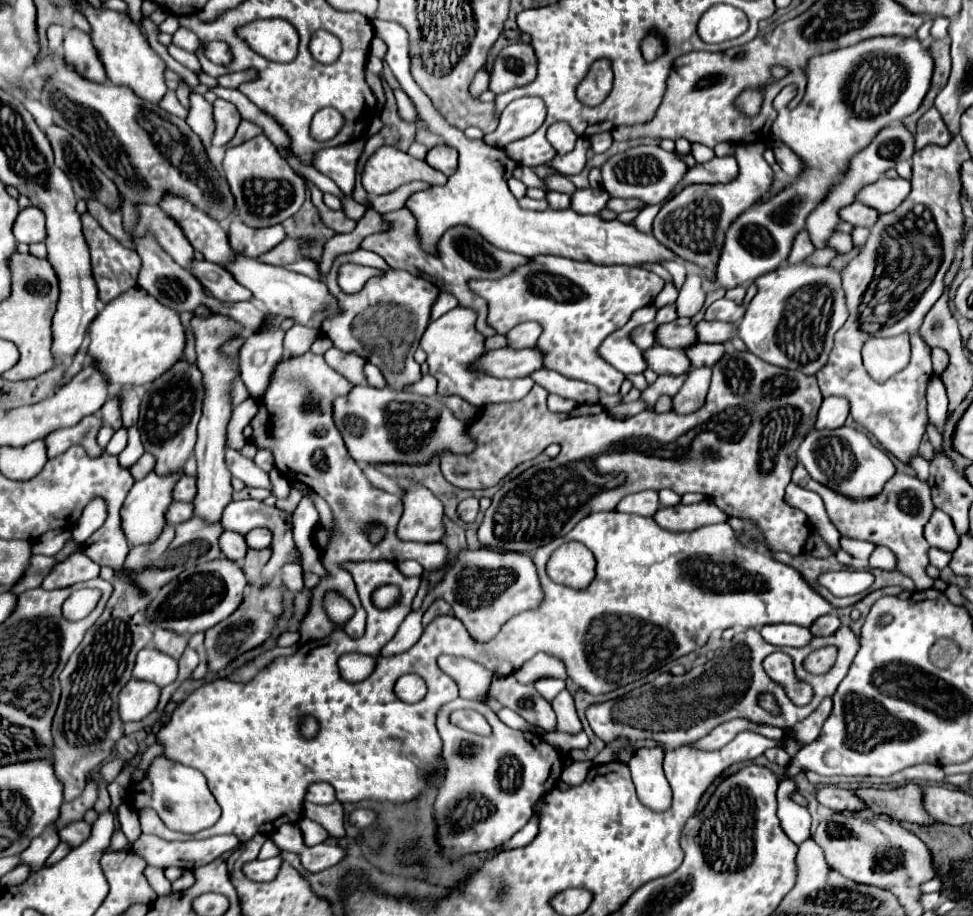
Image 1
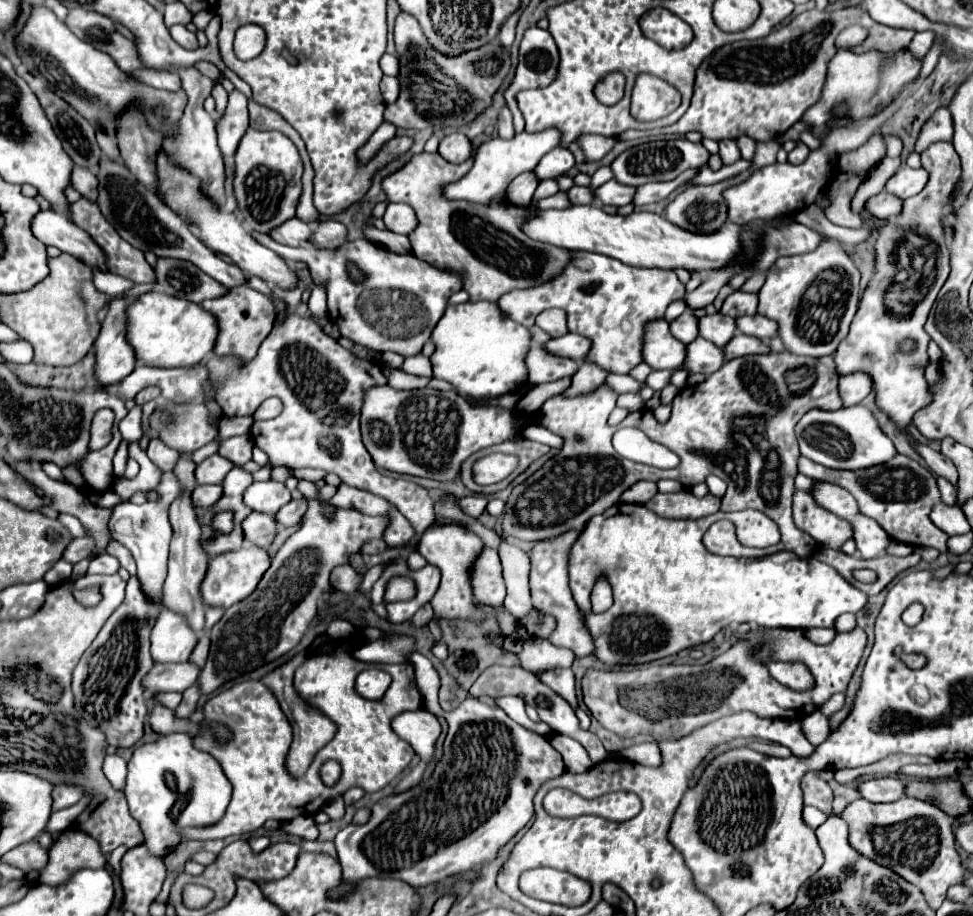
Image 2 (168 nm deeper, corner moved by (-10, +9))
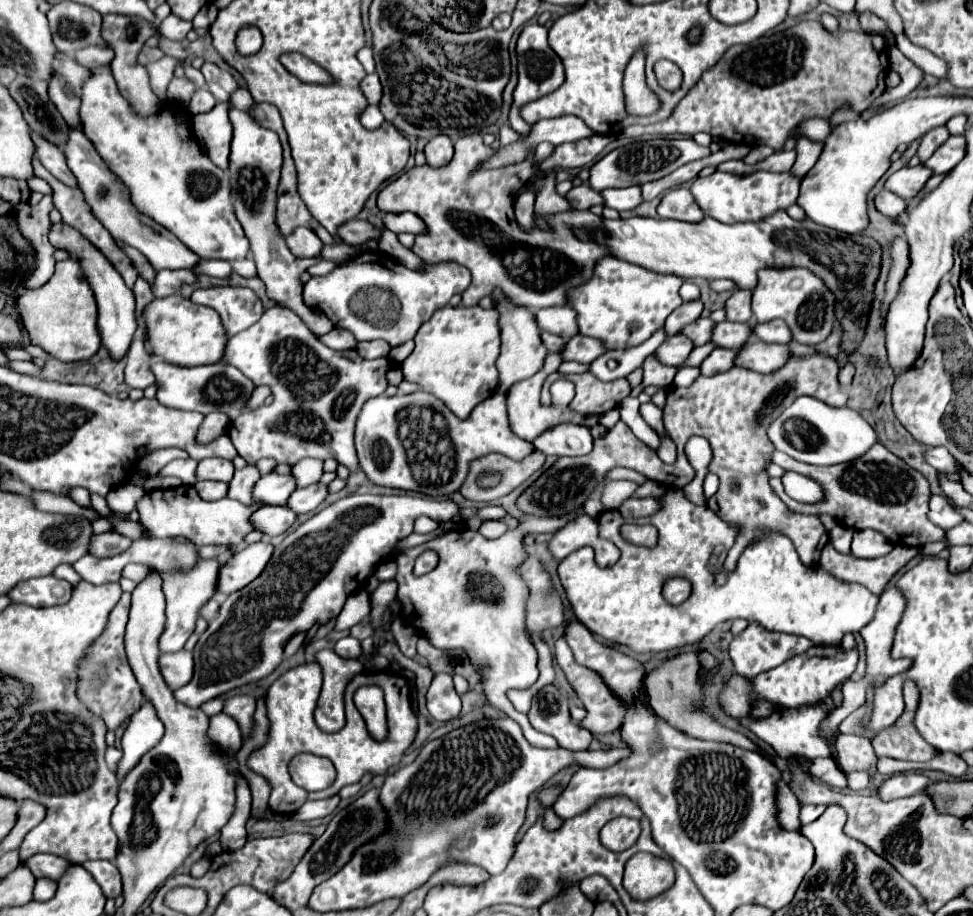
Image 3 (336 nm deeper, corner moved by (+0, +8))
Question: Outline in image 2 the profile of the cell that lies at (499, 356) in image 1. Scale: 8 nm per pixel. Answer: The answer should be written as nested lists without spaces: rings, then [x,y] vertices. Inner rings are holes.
[[[564,334],[560,338],[552,338],[544,344],[544,350],[548,350],[554,356],[582,360],[590,350],[590,340],[578,334]]]

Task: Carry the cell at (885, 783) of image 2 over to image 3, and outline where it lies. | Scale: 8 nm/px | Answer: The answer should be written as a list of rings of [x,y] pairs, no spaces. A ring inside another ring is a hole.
[[[900,773],[900,775],[892,775],[890,779],[886,779],[880,789],[878,789],[878,797],[880,799],[898,799],[898,797],[908,797],[914,793],[924,791],[932,781],[922,775],[922,773]]]

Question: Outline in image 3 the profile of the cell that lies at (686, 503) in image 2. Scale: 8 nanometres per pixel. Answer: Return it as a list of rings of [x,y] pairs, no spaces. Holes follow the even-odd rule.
[[[648,497],[648,499],[626,499],[618,511],[624,515],[624,519],[630,515],[630,517],[646,517],[646,515],[652,515],[660,509],[660,503],[658,499],[654,497]]]

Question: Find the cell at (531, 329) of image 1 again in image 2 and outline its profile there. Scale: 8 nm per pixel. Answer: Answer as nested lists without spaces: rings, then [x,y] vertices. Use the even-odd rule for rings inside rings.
[[[552,308],[552,310],[544,310],[542,314],[538,314],[536,318],[536,326],[542,328],[546,334],[550,334],[552,338],[556,336],[564,336],[568,330],[566,330],[566,314],[558,308]]]

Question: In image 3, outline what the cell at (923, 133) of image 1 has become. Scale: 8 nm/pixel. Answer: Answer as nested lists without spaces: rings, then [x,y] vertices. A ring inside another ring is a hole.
[[[936,127],[932,131],[928,131],[922,141],[920,141],[920,147],[918,147],[918,157],[920,157],[920,163],[924,163],[926,159],[932,157],[932,153],[950,137],[948,129],[946,127]]]

